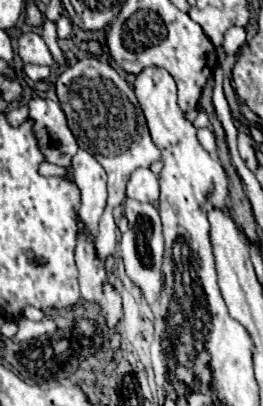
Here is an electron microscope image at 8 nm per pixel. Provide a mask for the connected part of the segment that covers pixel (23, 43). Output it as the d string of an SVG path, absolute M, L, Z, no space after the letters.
M34 30L24 32L18 38L18 56L28 64L44 64L44 66L52 66L54 58L44 42L44 38L40 34L36 34Z

